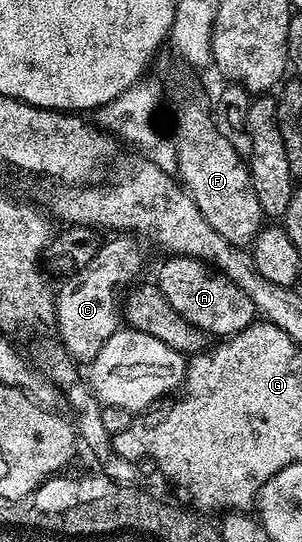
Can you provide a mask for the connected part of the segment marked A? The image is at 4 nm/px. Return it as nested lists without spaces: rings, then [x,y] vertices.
[[[173,255],[165,260],[169,261],[162,263],[155,284],[167,299],[167,303],[171,303],[171,307],[175,307],[175,311],[179,311],[179,315],[183,315],[187,323],[199,327],[204,333],[217,339],[231,337],[253,324],[255,310],[251,299],[235,282],[227,279],[227,275],[197,257]]]

